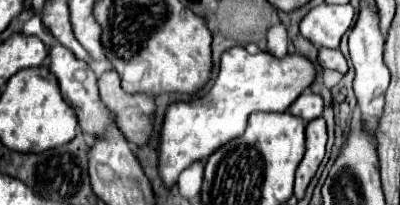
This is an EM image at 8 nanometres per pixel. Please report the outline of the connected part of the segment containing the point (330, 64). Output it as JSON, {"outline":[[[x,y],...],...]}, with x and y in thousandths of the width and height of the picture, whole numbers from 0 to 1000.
{"outline":[[[800,239],[795,259],[795,307],[810,327],[810,337],[840,337],[850,356],[865,356],[870,327],[865,327],[865,288],[860,268],[850,259],[850,239]]]}

